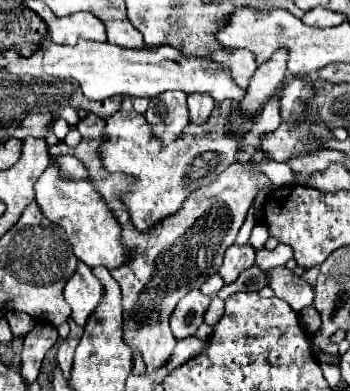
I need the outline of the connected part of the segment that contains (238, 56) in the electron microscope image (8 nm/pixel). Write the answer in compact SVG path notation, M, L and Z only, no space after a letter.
M216 51L214 55L208 55L210 61L218 63L220 67L226 67L234 79L234 83L238 83L238 87L246 89L248 87L248 77L256 71L256 63L254 63L254 55L250 51Z

